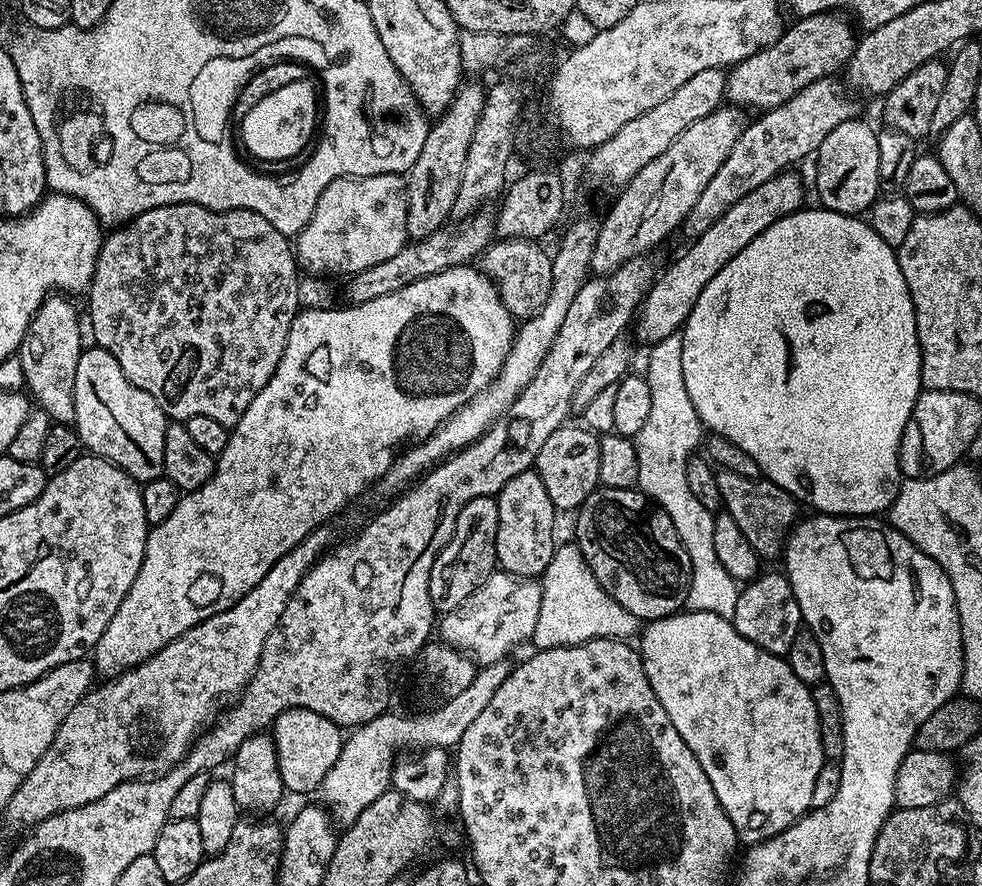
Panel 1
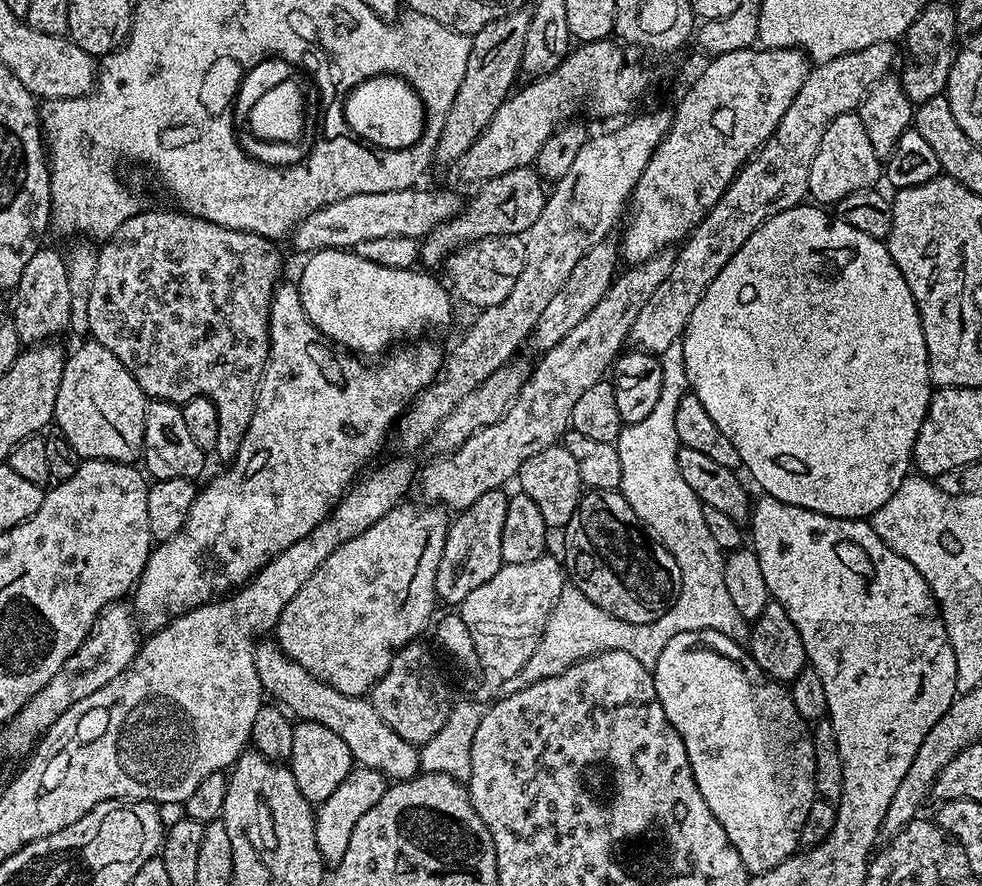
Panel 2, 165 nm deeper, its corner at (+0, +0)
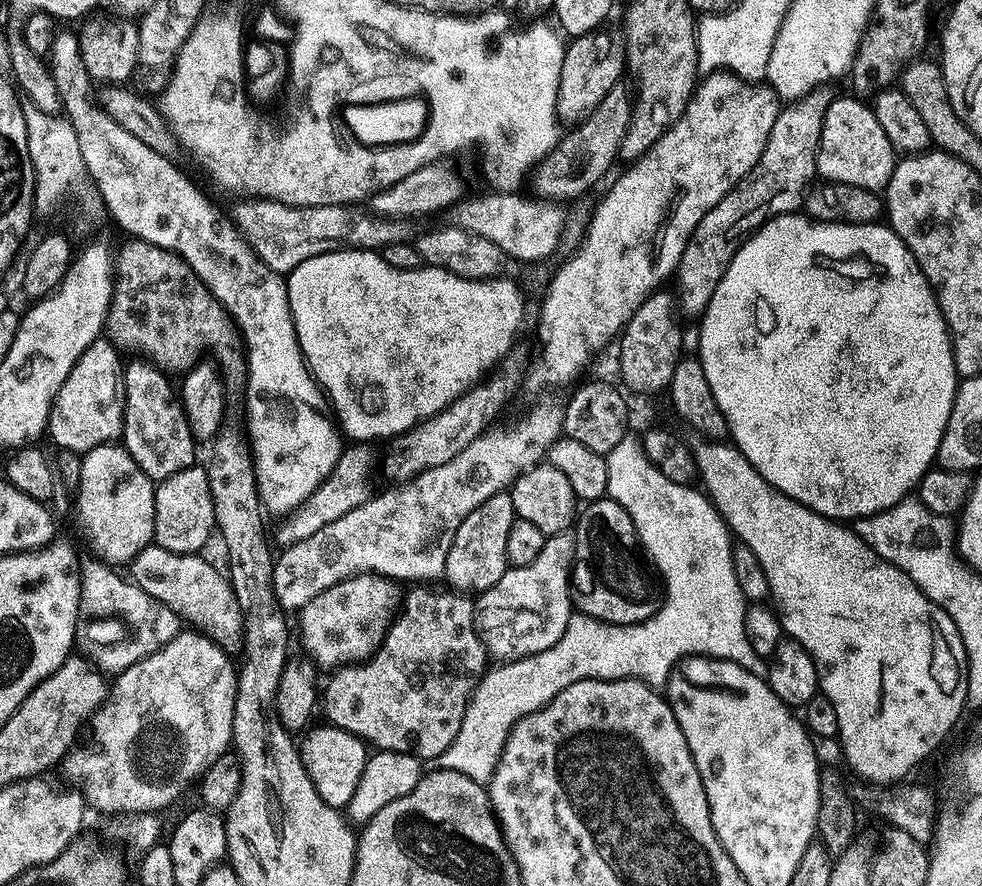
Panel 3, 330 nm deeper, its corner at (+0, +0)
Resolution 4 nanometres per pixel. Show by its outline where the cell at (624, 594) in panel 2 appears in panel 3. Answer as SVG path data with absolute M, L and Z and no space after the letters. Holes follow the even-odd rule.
M611 498L587 501L574 520L574 559L570 569L570 584L575 592L575 607L585 617L602 620L605 624L641 624L650 619L662 603L662 588L657 577L656 580L652 577L652 568L644 559L646 553L629 512Z

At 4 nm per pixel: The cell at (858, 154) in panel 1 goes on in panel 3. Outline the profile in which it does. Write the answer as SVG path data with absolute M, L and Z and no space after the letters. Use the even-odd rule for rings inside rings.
M837 95L830 102L822 122L820 145L816 151L816 176L821 181L849 184L880 190L892 177L894 149L886 138L882 126L878 126L876 113L863 99L855 95Z

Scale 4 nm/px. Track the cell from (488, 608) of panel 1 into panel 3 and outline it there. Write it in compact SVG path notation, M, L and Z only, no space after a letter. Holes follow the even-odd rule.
M561 534L545 539L542 554L526 566L509 566L485 592L474 600L474 636L483 651L496 662L511 662L555 648L569 618L574 615L570 595L570 569L574 559L574 540Z

